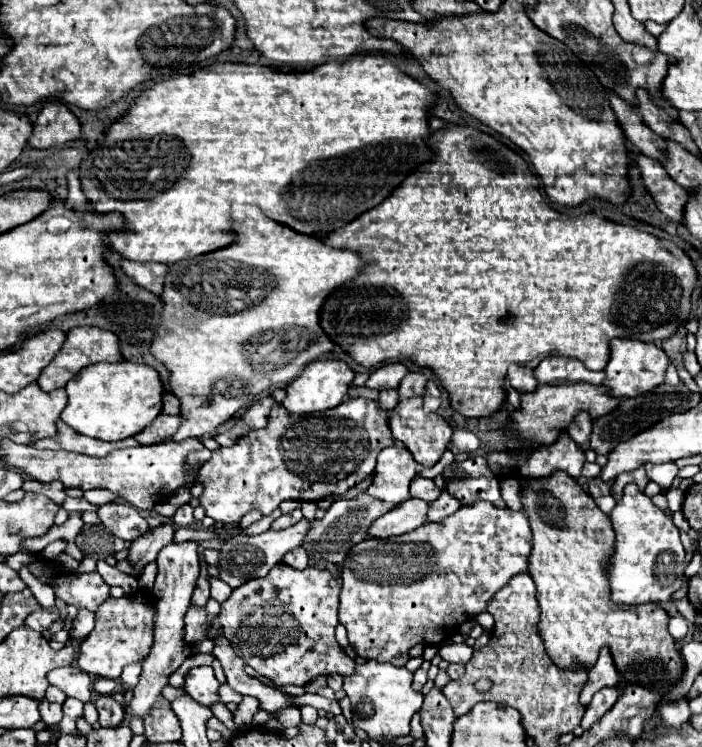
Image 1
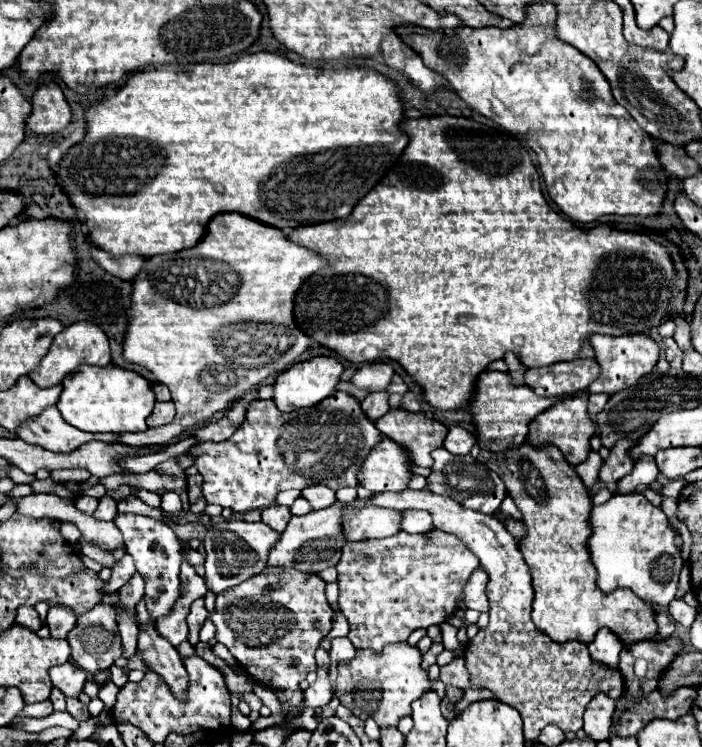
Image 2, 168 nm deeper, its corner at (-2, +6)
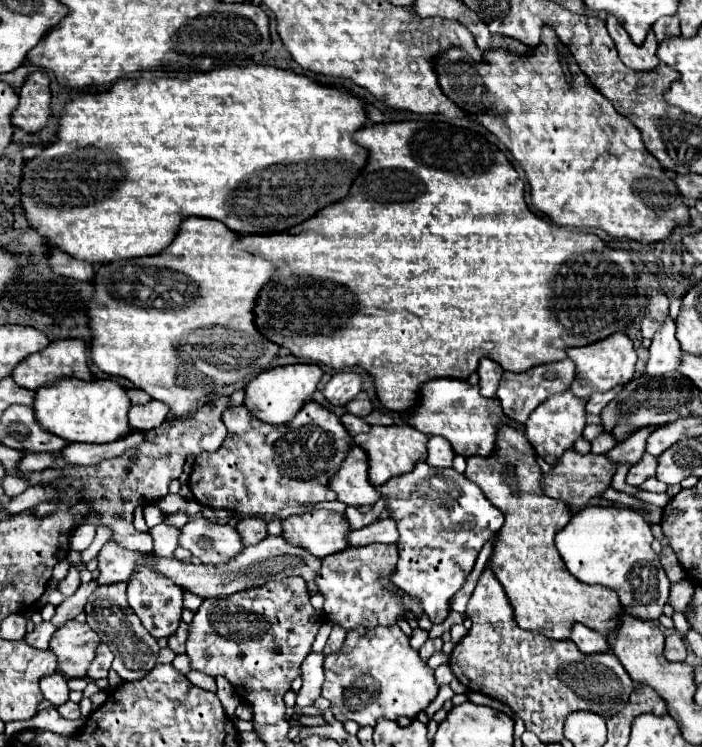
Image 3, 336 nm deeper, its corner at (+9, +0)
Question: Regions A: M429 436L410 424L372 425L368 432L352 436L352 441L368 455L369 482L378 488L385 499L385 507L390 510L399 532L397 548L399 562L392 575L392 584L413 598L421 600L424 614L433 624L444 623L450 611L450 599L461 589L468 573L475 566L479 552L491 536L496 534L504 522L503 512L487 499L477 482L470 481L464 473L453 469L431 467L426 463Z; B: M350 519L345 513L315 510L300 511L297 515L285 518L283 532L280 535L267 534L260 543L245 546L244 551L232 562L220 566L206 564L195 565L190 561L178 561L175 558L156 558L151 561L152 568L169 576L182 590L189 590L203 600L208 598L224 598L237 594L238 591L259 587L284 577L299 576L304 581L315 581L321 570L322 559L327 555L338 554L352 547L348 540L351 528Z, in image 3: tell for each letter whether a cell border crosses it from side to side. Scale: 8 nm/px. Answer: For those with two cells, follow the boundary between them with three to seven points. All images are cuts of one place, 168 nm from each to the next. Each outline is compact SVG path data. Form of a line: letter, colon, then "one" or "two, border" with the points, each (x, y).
A: two, border (425, 461), (419, 460), (410, 470), (392, 476), (378, 488)
B: two, border (282, 533), (288, 540), (303, 546), (321, 559)

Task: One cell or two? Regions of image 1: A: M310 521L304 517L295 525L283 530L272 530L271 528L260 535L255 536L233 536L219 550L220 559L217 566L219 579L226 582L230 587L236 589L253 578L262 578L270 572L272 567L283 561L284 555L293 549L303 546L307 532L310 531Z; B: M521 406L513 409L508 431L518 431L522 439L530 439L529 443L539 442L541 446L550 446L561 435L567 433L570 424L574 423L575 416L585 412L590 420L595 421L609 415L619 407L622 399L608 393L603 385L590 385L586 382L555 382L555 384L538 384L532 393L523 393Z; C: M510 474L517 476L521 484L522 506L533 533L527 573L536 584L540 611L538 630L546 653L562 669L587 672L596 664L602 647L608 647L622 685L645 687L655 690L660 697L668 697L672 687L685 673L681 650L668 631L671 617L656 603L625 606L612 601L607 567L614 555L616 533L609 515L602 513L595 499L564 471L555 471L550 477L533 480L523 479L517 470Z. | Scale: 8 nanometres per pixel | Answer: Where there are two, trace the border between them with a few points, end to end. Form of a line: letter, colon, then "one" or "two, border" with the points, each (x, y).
A: one
B: one
C: one

